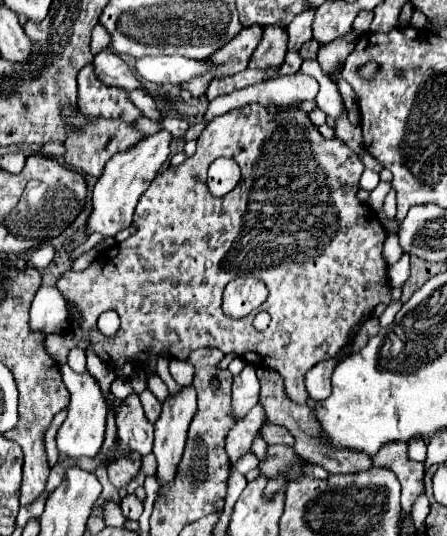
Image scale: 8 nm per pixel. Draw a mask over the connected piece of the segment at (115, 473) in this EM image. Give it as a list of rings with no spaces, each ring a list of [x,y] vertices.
[[[122,458],[122,460],[114,460],[108,466],[108,478],[114,484],[116,490],[126,490],[128,484],[138,476],[140,472],[140,462],[132,462],[130,458]]]

